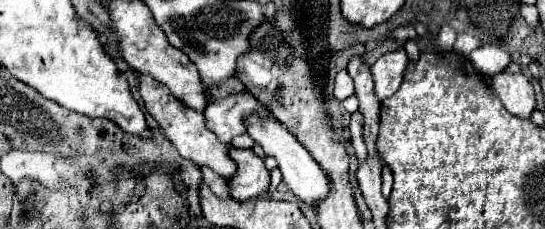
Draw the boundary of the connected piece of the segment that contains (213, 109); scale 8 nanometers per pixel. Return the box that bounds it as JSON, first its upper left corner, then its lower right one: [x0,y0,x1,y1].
[203,93,271,145]

